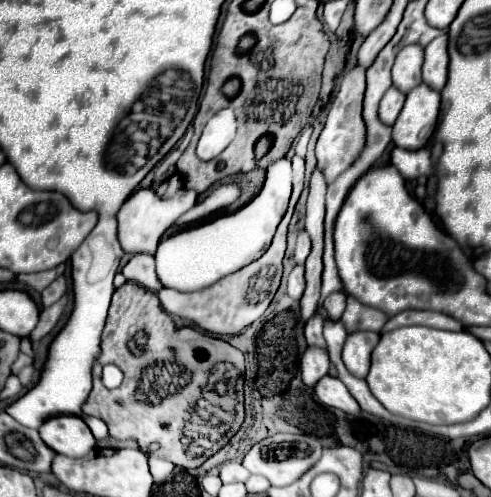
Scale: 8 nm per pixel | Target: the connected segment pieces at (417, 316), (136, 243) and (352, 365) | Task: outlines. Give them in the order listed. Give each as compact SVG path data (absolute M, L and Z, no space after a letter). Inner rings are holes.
M401 311L385 323L381 333L393 331L393 329L403 327L403 325L425 325L425 327L447 329L447 331L461 331L463 329L463 325L459 321L455 321L449 315L437 313L437 311Z
M141 189L141 191L133 193L123 203L123 207L117 213L121 249L125 253L149 253L149 255L153 255L155 249L157 249L157 243L159 243L161 235L169 229L169 225L173 225L173 221L177 217L181 217L181 213L189 211L191 205L195 205L195 201L197 201L197 193L189 191L189 189L177 191L177 195L171 197L169 201L159 199L153 189Z
M351 333L343 347L343 363L359 379L365 379L369 373L371 351L379 341L379 333Z

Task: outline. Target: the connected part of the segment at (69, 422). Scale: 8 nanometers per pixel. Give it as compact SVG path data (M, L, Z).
M57 415L47 419L39 427L39 435L55 453L67 457L85 457L97 445L97 439L87 429L85 421L73 415Z

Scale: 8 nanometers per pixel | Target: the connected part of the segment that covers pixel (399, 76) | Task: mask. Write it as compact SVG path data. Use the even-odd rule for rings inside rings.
M407 45L399 51L393 65L393 85L403 93L409 93L421 83L421 65L423 65L423 47Z

